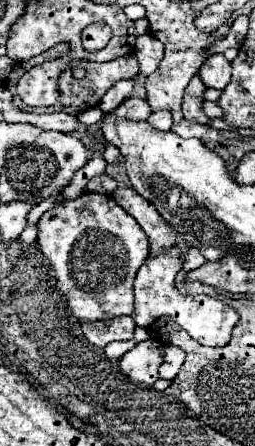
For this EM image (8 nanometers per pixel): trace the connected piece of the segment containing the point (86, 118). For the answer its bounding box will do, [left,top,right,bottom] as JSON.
[79,108,103,126]

